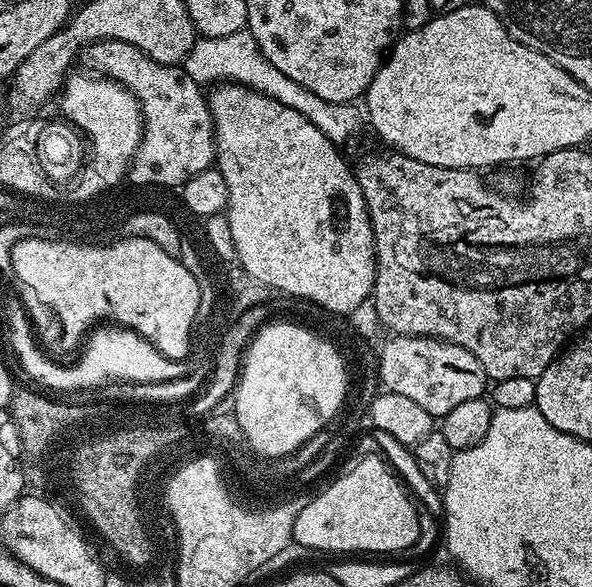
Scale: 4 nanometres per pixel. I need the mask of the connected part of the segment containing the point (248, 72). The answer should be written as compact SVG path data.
M246 29L219 37L199 36L185 57L184 72L192 75L194 82L203 87L233 83L268 95L276 99L276 103L284 103L284 107L292 107L292 111L300 111L300 115L304 115L304 119L308 119L312 127L320 127L320 131L324 131L328 140L339 147L345 147L357 135L358 128L364 125L364 117L357 104L349 101L328 103L328 99L320 99L320 95L312 95L308 87L300 87L296 79L288 79L284 71L272 67L272 63L268 63L268 59L260 51L256 39Z

